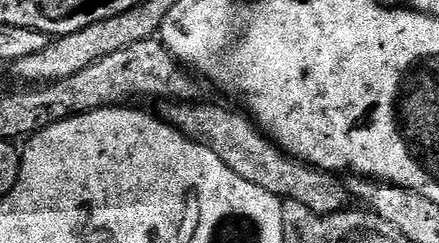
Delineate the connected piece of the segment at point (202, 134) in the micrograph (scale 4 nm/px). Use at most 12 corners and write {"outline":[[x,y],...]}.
{"outline":[[168,102],[159,119],[238,178],[319,216],[348,185],[289,156],[243,111]]}

